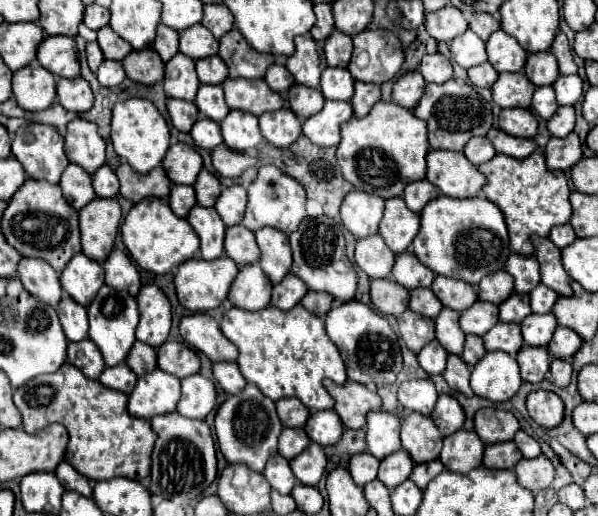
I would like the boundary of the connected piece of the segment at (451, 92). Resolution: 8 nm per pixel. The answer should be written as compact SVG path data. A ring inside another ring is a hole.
M449 80L445 84L427 84L425 94L417 108L413 110L417 118L427 122L427 134L429 134L429 146L431 148L443 148L443 150L463 150L469 138L473 136L485 136L487 130L493 124L491 104L485 102L473 86L457 80Z

